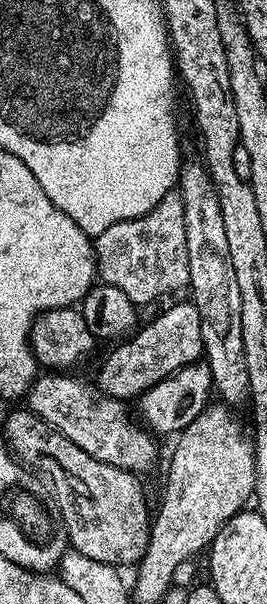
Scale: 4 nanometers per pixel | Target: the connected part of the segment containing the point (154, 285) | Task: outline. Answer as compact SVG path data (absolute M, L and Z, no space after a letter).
M180 191L169 192L150 212L139 218L107 226L107 230L95 238L95 255L98 277L104 283L123 290L136 306L149 304L180 288L188 289L187 230L183 226Z

